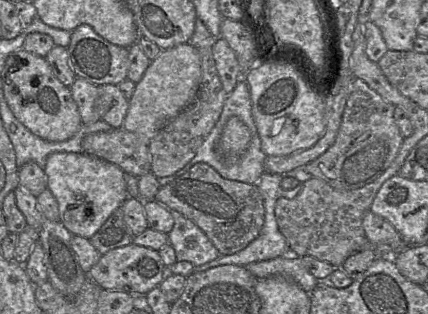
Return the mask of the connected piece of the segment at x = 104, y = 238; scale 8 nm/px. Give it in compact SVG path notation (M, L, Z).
M122 206L118 207L101 228L89 239L101 254L132 243L133 235L124 220Z

